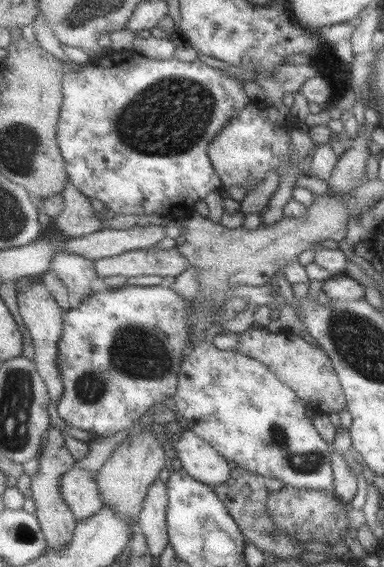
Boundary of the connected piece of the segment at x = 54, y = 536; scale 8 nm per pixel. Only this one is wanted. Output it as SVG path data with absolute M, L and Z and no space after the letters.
M52 427L49 431L49 443L41 455L42 468L39 475L33 477L33 499L36 503L36 515L43 525L50 549L63 549L74 541L78 533L79 519L67 503L62 494L62 477L77 466L77 459L73 457L71 449L67 447L65 432Z

